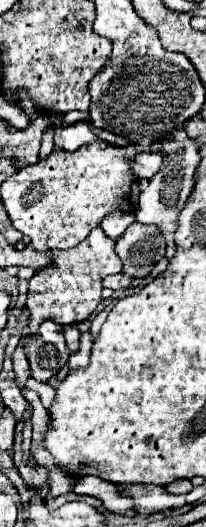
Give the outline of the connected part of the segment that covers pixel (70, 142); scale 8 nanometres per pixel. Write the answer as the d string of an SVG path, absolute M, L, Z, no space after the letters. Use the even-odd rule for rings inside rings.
M60 114L50 116L52 124L55 127L55 134L53 134L55 148L61 148L61 150L77 150L77 148L81 148L85 144L91 144L91 142L99 140L93 134L93 128L91 128L91 124L87 120L85 122L71 124L67 128L61 128L62 117L63 115Z

